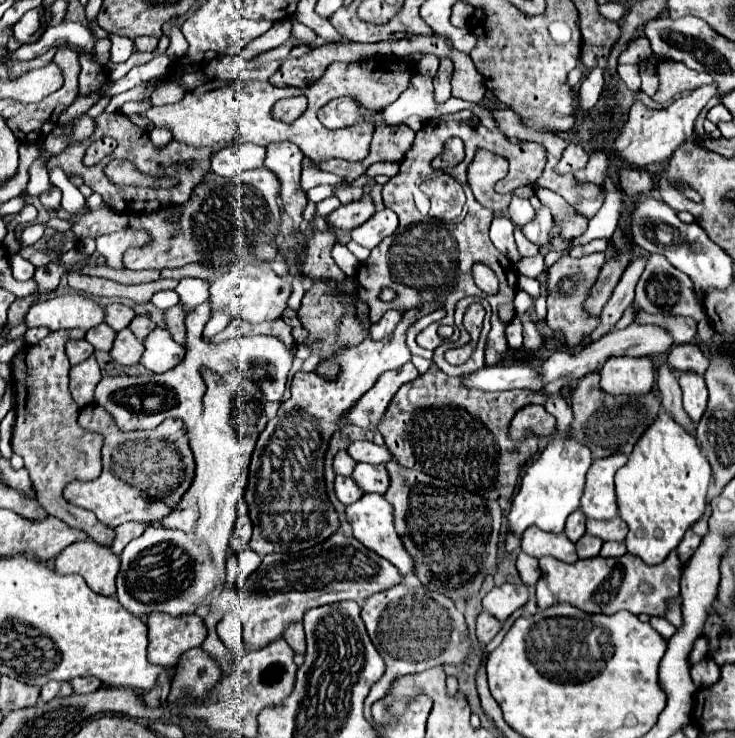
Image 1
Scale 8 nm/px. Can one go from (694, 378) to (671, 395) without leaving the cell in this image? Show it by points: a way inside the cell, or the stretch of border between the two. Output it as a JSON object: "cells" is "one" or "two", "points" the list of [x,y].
{"cells":"two","points":[[678,375],[678,381],[683,393],[683,406],[686,410],[686,413],[688,414],[688,417],[690,417],[694,425]]}

